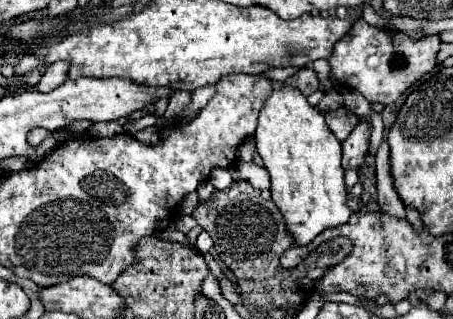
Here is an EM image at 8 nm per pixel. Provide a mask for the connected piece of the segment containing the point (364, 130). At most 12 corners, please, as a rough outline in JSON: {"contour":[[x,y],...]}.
{"contour":[[359,123],[341,143],[343,169],[359,169],[369,149],[371,127]]}

